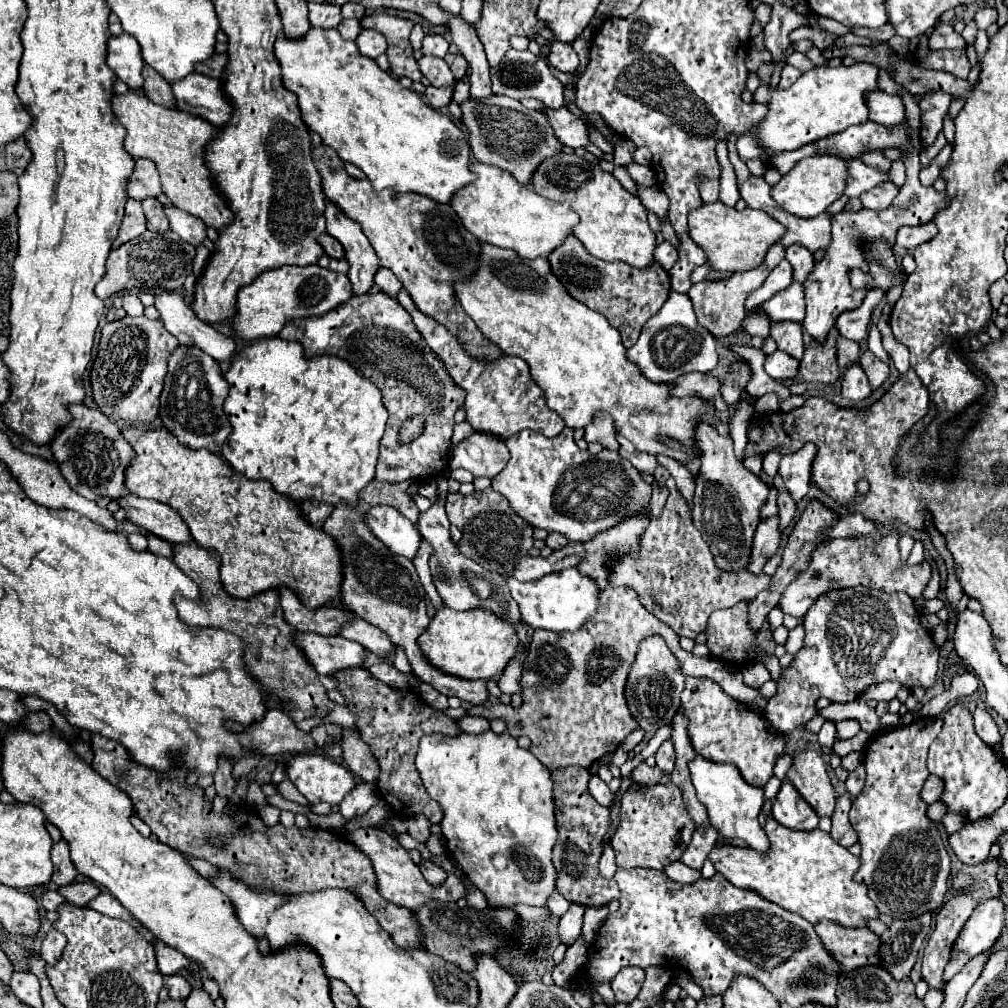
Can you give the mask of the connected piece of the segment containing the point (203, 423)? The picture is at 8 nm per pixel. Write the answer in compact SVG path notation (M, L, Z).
M177 346L171 352L167 364L163 390L159 396L159 418L183 446L207 448L213 454L221 454L221 446L231 434L231 424L223 412L229 386L223 378L219 362L197 346Z

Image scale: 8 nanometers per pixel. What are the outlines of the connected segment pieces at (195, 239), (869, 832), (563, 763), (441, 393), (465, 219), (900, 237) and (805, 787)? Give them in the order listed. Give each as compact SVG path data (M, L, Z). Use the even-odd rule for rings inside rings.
M163 206L163 210L169 220L169 228L175 234L179 234L185 242L197 246L205 240L205 224L199 218L187 214L175 206Z
M919 718L909 726L897 730L883 730L877 738L871 740L865 752L867 780L863 792L853 800L849 822L859 836L861 844L861 866L853 876L855 882L863 882L869 890L869 898L875 902L881 914L889 914L891 918L917 918L919 914L933 912L943 904L947 892L947 878L951 870L949 854L941 842L939 830L925 816L927 804L919 798L919 790L927 780L927 750L929 744L937 738L943 728L941 718Z
M617 586L599 592L597 614L579 630L563 634L541 628L533 630L531 654L527 656L527 666L523 668L521 678L521 708L511 710L511 706L489 702L485 706L469 708L468 715L501 718L505 720L511 736L529 736L531 754L551 772L567 766L589 768L597 758L615 752L621 740L637 728L637 722L627 710L623 686L627 680L627 670L635 658L635 646L639 638L653 634L659 634L667 640L669 650L673 650L685 676L711 678L727 694L733 696L733 690L737 690L737 698L747 700L745 692L749 688L741 680L741 670L725 666L711 656L703 660L681 650L680 636L643 610L637 594L631 588Z
M383 292L363 294L353 296L349 304L353 312L339 326L339 340L335 340L335 344L331 344L325 352L353 364L383 394L389 422L379 444L381 454L375 478L383 482L403 482L407 478L437 478L447 468L451 434L455 426L453 414L465 402L463 390L459 390L459 386L449 380L451 376L447 374L447 370L443 370L439 358L435 358L435 354L431 354L431 350L425 346L409 314L399 306L399 302L395 302L395 298ZM415 414L425 416L423 434L409 444L399 444L397 432L401 424Z
M471 162L471 172L477 174L477 180L453 194L451 208L457 212L463 226L481 242L515 250L521 258L531 260L553 252L565 236L571 234L575 222L579 222L579 216L567 202L559 204L535 194L529 186L519 184L501 168Z
M927 222L927 226L917 226L917 228L915 226L905 226L897 234L897 244L907 248L907 250L913 250L919 244L929 242L935 236L937 236L937 226L933 222Z
M795 750L793 764L787 770L787 780L811 804L817 816L831 816L835 808L835 792L827 776L823 756L815 750Z

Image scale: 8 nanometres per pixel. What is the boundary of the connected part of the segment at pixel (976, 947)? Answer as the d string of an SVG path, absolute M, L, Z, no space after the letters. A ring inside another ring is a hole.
M987 898L975 906L967 924L963 926L955 950L965 954L983 954L987 952L997 938L1001 936L1005 926L1005 906L999 898Z

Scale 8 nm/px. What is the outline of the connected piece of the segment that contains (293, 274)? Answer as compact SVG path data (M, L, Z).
M317 264L309 266L281 266L259 274L251 286L243 286L237 294L237 314L233 328L243 340L257 340L277 336L287 320L319 316L351 298L351 284L345 274L337 274Z

